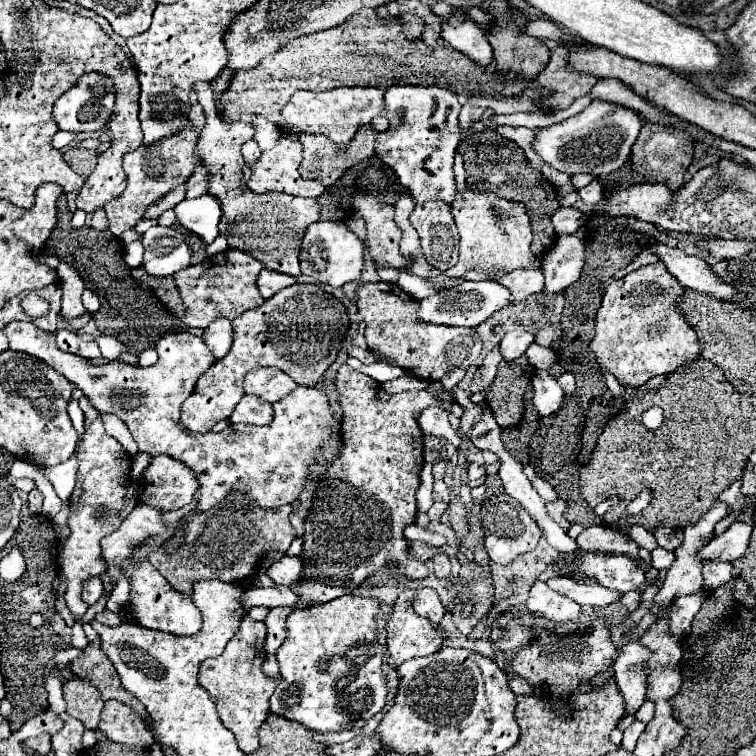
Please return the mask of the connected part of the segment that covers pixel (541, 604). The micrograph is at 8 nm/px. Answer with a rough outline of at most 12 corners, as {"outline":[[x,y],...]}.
{"outline":[[530,588],[526,608],[534,618],[578,622],[580,604],[550,590]]}

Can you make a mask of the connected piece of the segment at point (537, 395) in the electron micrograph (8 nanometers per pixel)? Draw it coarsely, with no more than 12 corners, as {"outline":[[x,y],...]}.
{"outline":[[536,370],[532,404],[540,416],[554,414],[564,390],[546,370]]}

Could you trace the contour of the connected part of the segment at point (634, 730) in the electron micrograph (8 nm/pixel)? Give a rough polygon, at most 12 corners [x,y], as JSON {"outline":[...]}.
{"outline":[[635,720],[623,732],[622,747],[633,751],[646,725]]}

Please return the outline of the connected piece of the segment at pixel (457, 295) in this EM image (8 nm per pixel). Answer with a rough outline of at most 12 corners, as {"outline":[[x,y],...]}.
{"outline":[[496,282],[418,300],[418,322],[476,328],[510,304]]}

